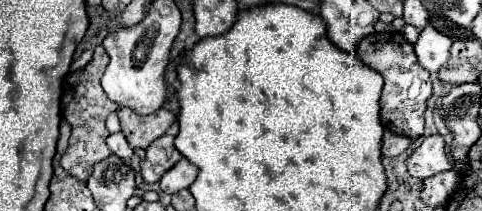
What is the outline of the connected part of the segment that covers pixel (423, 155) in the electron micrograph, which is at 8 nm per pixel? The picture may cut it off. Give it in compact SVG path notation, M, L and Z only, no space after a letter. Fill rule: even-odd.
M441 135L425 137L423 143L405 161L405 165L407 165L409 175L417 177L421 181L427 179L427 177L433 177L441 171L455 169L453 163L449 161L447 153L445 153L445 143L443 143Z

